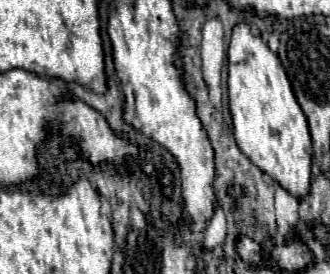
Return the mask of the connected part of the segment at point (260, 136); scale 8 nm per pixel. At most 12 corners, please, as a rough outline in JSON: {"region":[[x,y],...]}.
{"region":[[246,23],[228,45],[240,151],[308,195],[312,141],[280,59]]}

